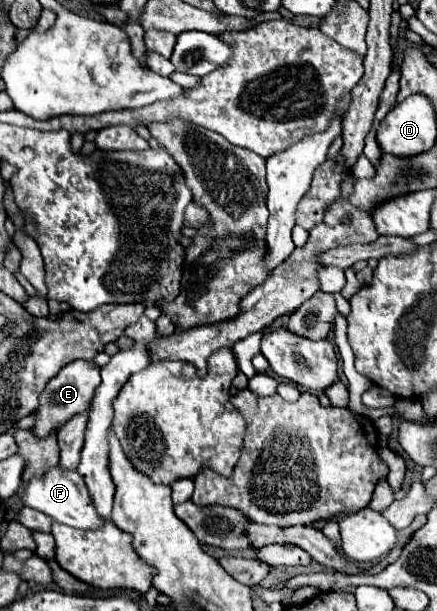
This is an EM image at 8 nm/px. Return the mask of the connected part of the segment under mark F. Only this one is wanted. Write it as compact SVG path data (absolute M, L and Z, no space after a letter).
M50 469L50 473L46 473L44 477L38 477L34 481L28 483L28 487L24 489L22 495L22 503L34 509L40 509L42 513L50 515L52 519L56 519L58 523L76 527L76 529L100 529L104 519L96 513L92 499L88 495L88 489L82 481L82 477L78 475L78 471L62 471L62 469Z

